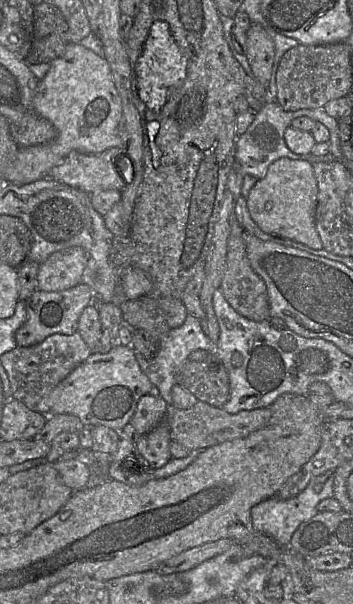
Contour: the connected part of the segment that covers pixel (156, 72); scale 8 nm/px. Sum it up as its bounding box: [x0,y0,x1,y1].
[135,21,186,115]

